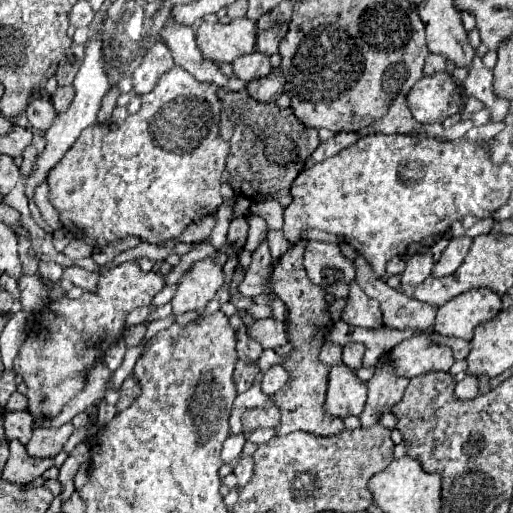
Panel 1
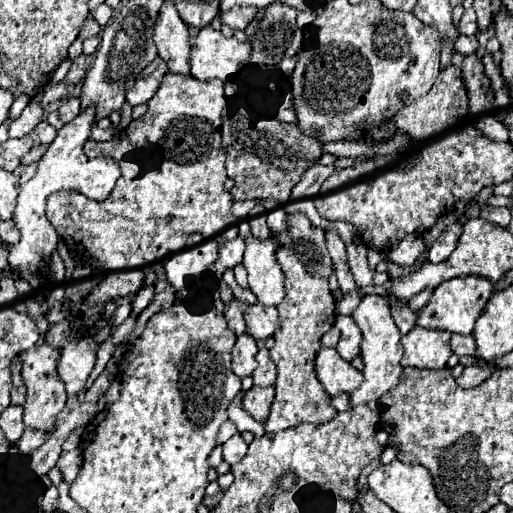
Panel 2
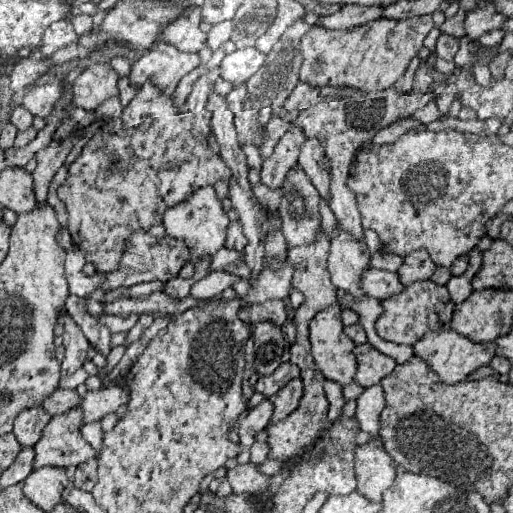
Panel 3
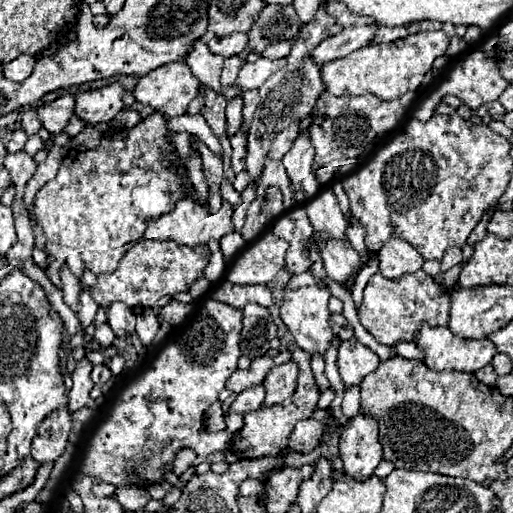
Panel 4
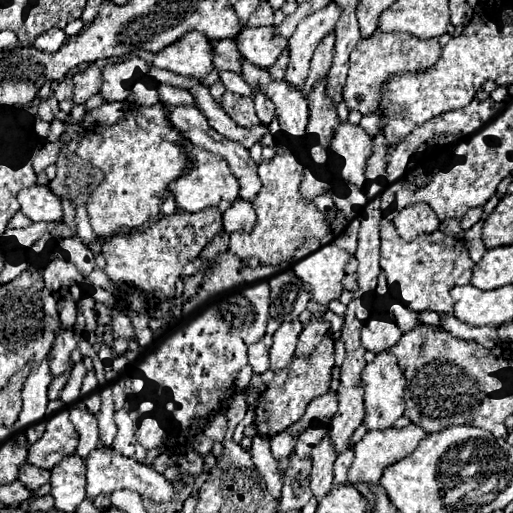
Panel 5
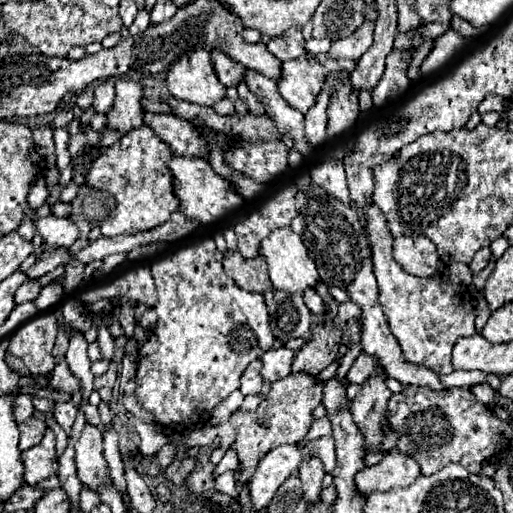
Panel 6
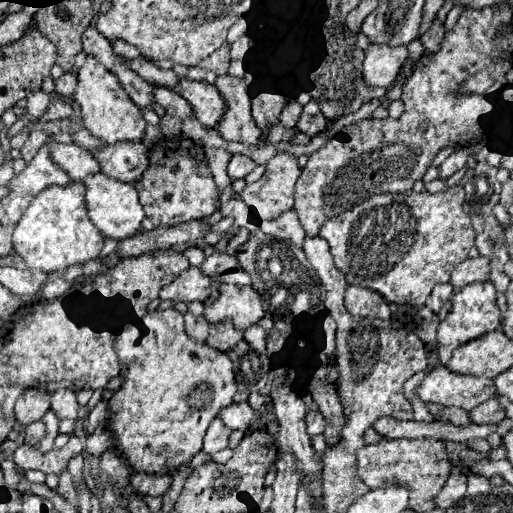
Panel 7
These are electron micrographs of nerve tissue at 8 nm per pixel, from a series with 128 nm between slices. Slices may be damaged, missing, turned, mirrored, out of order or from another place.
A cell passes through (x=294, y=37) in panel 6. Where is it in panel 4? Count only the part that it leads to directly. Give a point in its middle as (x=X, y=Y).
(x=233, y=65)

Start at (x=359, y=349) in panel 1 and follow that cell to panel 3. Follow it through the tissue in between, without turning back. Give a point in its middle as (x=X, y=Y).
(x=373, y=368)

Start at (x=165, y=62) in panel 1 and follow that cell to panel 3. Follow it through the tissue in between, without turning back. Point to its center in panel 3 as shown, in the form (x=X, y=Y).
(x=97, y=84)

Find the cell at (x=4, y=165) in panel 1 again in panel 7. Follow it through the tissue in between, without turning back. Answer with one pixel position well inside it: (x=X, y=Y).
(x=30, y=283)

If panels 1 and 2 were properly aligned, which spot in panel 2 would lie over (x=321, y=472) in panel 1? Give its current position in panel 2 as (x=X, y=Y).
(x=317, y=461)

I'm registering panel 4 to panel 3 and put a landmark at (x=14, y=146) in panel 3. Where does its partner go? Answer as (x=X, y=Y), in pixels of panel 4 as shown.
(x=24, y=154)

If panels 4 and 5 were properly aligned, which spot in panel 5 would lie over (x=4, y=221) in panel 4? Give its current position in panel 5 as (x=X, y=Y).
(x=41, y=192)

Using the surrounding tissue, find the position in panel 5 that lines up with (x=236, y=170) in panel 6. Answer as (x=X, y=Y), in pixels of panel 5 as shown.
(x=216, y=135)

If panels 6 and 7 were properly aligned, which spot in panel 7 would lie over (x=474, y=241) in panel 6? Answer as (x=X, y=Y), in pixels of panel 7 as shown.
(x=428, y=281)

